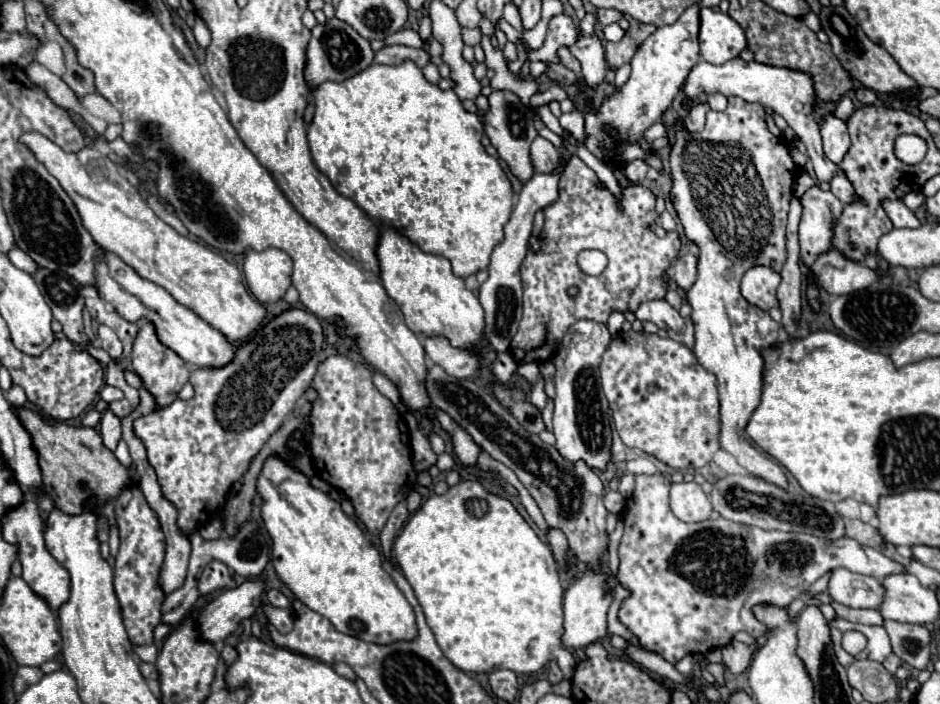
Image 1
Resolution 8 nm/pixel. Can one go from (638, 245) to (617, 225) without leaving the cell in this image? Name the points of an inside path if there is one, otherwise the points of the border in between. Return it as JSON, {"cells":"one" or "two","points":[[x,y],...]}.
{"cells":"one","points":[[627,232]]}

